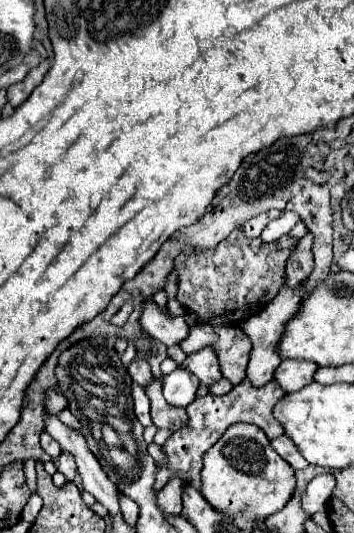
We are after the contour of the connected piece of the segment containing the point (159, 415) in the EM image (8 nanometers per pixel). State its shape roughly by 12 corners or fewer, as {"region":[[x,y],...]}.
{"region":[[160,381],[146,387],[150,417],[158,429],[180,431],[188,423],[186,409],[164,403]]}

